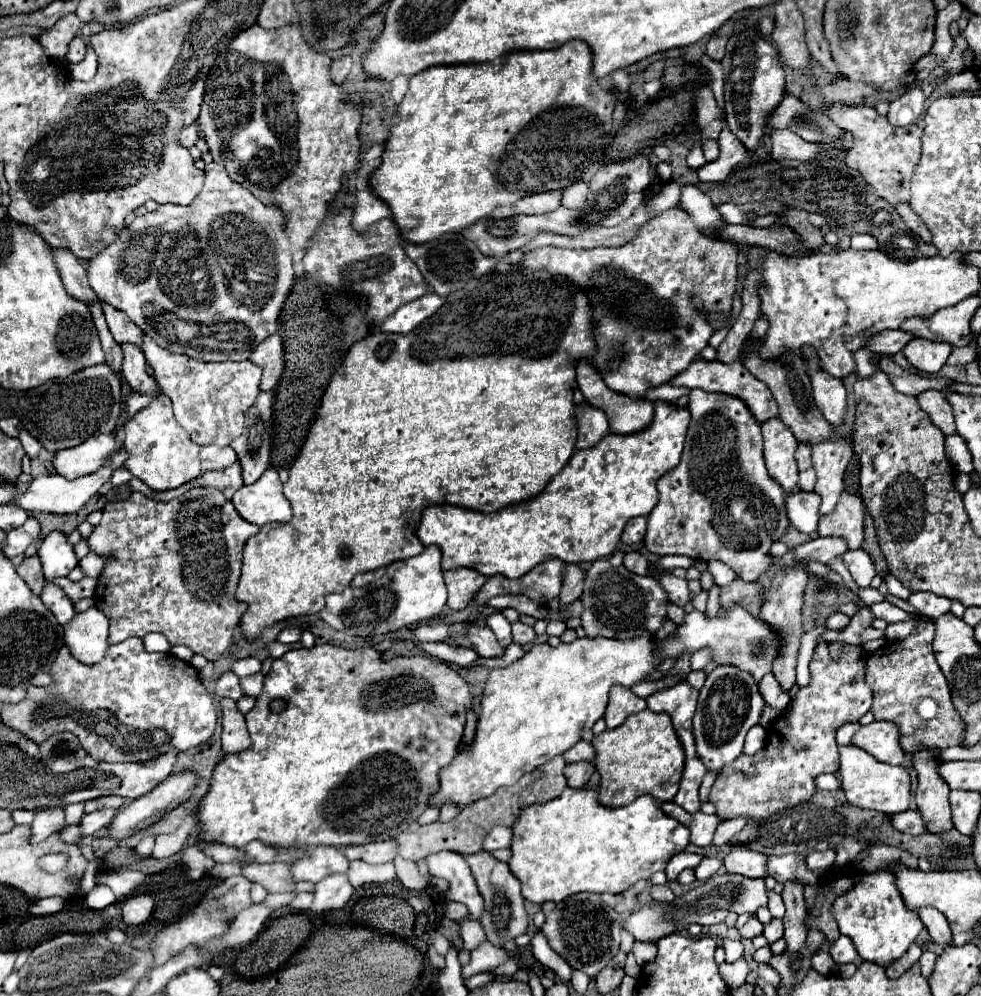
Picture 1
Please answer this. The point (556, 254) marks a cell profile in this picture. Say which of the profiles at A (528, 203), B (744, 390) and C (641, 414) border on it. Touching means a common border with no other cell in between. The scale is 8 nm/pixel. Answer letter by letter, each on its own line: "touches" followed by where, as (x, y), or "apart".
A: apart
B: touches (684, 369)
C: touches (618, 392)

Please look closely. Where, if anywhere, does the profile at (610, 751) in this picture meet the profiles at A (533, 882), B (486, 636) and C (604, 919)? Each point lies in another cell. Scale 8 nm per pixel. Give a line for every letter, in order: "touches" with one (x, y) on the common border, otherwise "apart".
A: touches (625, 804)
B: apart
C: apart

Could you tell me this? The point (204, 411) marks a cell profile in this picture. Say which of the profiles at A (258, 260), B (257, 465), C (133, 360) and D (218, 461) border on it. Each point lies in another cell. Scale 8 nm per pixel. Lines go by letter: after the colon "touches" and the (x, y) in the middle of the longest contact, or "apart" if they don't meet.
A: touches (190, 356)
B: touches (245, 418)
C: touches (158, 384)
D: touches (215, 444)

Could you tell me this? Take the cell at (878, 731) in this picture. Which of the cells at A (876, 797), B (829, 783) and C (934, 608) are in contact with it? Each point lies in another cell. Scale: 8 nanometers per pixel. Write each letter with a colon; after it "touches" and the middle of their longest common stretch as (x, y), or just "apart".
A: touches (874, 756)
B: apart
C: apart

